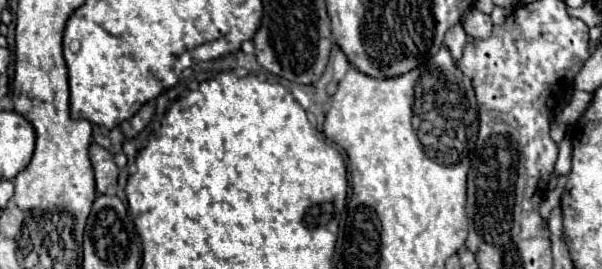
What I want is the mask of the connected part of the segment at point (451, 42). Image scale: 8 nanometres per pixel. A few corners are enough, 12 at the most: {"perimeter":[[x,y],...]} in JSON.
{"perimeter":[[460,24],[446,32],[444,44],[454,60],[462,58],[468,36]]}

